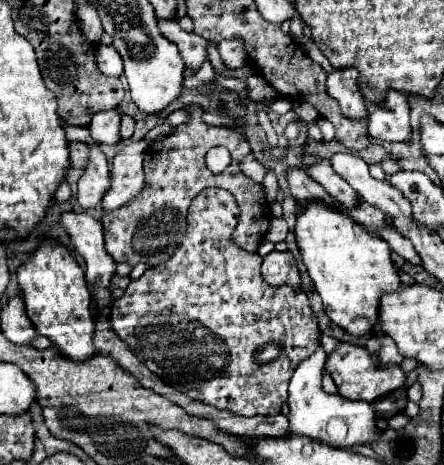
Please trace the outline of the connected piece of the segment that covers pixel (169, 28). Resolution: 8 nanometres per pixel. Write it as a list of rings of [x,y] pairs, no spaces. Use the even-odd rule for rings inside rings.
[[[157,18],[157,26],[167,40],[177,44],[187,68],[201,68],[203,60],[207,58],[207,40],[205,38],[201,38],[193,32],[181,30],[181,26],[175,20],[161,22],[161,18]]]

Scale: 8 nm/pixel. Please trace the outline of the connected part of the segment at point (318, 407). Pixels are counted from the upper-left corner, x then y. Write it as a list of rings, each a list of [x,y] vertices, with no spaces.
[[[319,346],[317,352],[297,366],[289,384],[289,434],[307,436],[325,444],[351,448],[357,444],[371,444],[379,438],[375,428],[375,412],[367,402],[353,402],[339,394],[327,394],[321,386],[321,370],[325,364],[325,350]]]

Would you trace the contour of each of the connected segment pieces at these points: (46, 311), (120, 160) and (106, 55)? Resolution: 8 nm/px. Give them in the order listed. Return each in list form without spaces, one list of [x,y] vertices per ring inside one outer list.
[[[51,240],[43,242],[33,252],[29,262],[19,268],[17,280],[23,292],[29,320],[39,334],[51,340],[53,348],[57,348],[61,356],[67,356],[75,362],[83,362],[97,354],[97,348],[93,344],[95,320],[91,312],[91,294],[83,270],[71,256],[69,248],[53,244]]]
[[[147,140],[131,142],[113,160],[111,166],[111,190],[105,194],[101,206],[103,212],[115,210],[135,198],[143,188],[143,154],[149,148]]]
[[[99,44],[99,48],[97,48],[97,66],[107,76],[121,76],[123,74],[121,56],[117,54],[117,50],[113,50],[113,46]]]

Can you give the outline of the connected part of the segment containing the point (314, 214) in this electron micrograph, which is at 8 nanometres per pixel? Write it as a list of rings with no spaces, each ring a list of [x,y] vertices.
[[[321,202],[307,204],[301,216],[297,216],[295,238],[327,316],[353,336],[377,332],[375,326],[379,322],[381,296],[401,288],[399,274],[389,256],[389,244]]]

